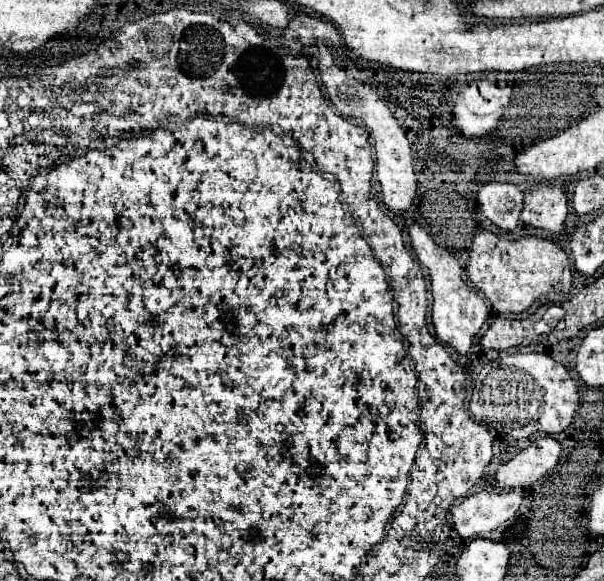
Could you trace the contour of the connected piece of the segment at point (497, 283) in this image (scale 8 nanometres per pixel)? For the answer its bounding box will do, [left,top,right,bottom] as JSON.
[467,229,571,313]

